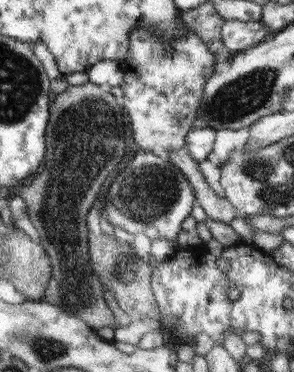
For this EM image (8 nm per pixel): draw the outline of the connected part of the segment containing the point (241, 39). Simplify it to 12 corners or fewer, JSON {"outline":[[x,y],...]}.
{"outline":[[226,21],[223,43],[238,53],[260,42],[268,31],[258,21]]}

